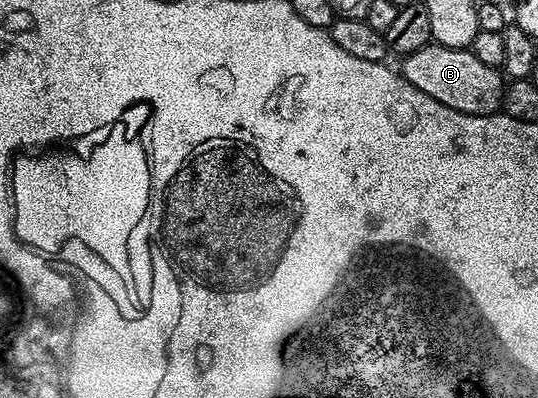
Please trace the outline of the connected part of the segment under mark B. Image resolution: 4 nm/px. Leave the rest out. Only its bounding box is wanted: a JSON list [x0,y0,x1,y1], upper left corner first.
[399,43,506,115]

